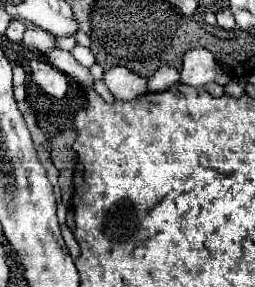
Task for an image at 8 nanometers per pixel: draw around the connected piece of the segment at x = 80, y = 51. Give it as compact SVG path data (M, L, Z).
M76 45L76 47L72 49L72 55L74 55L74 59L76 59L78 63L82 63L82 65L86 65L86 67L92 67L92 65L94 65L94 55L92 55L92 51L90 51L88 47Z

